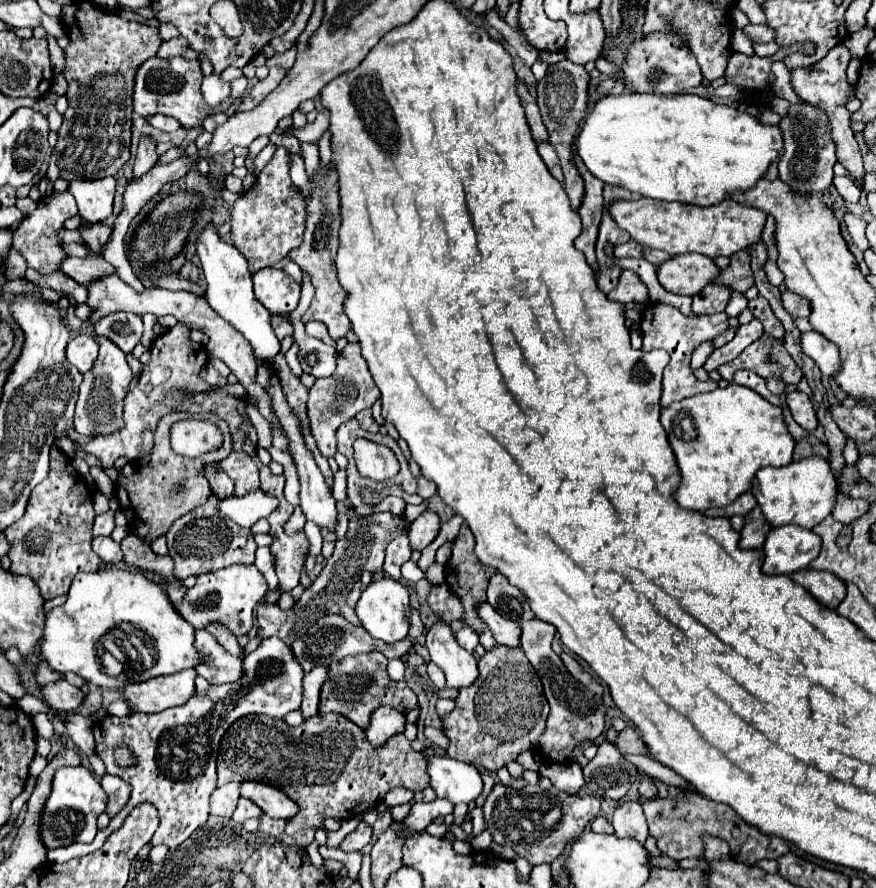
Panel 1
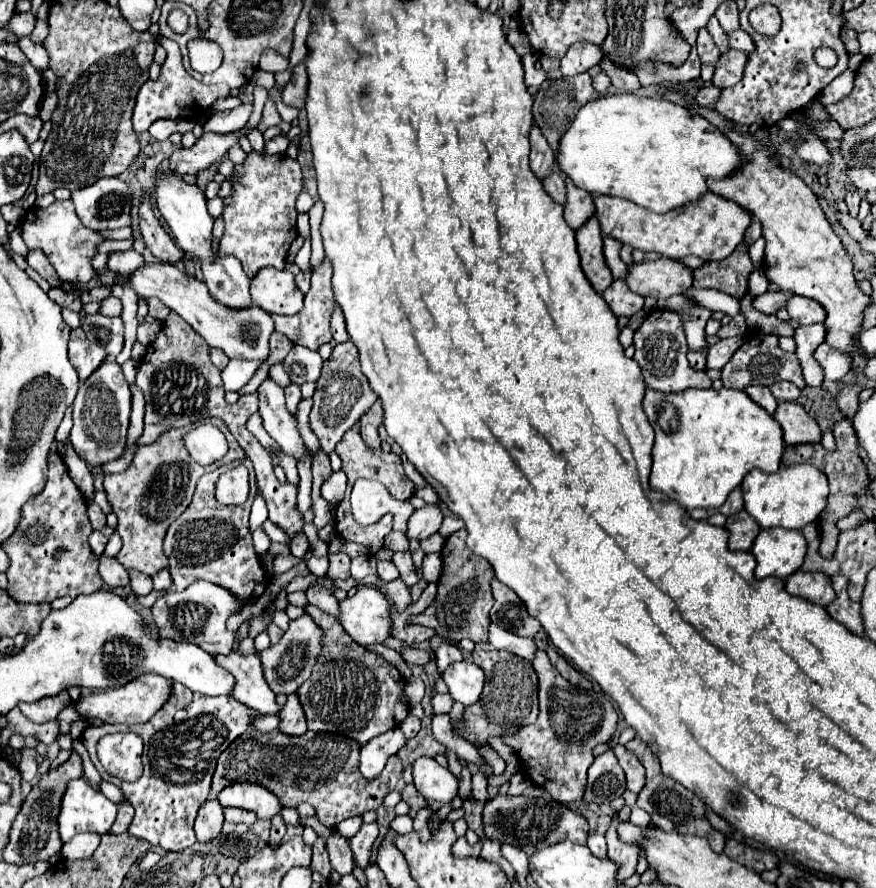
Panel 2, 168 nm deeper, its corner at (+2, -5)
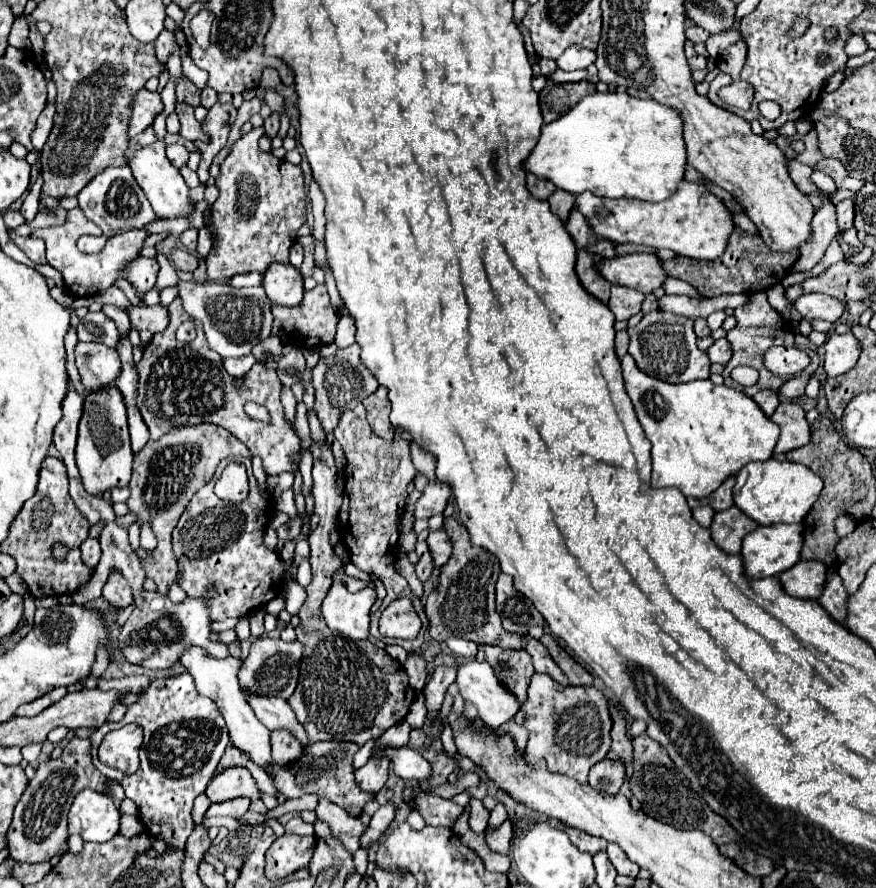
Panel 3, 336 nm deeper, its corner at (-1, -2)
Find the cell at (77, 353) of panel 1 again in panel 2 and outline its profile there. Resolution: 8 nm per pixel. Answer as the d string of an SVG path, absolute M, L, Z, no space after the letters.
M81 327L71 331L69 361L77 369L81 381L85 381L103 363L105 357L107 357L105 349L101 345L95 345L95 343L87 341L87 337L85 337Z

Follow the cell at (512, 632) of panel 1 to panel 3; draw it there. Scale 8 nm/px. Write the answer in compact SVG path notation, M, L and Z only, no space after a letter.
M528 638L526 652L532 656L536 672L542 672L542 674L552 676L552 678L554 678L558 684L562 684L562 686L568 686L568 684L570 684L570 682L566 682L566 676L562 674L562 670L558 668L558 664L556 664L556 662L550 658L548 650L542 646L542 642L540 642L540 640Z

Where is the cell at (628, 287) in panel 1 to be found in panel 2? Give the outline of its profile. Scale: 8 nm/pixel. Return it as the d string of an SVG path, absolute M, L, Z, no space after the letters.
M617 279L613 281L603 293L603 299L607 301L607 305L611 307L611 311L619 317L619 315L627 315L631 317L633 313L643 309L643 297L637 293L631 293L631 289L627 289L627 281L625 279Z

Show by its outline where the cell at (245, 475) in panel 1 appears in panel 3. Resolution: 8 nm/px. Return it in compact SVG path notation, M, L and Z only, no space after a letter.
M256 478L254 488L250 488L250 494L240 504L226 504L216 498L214 494L214 482L208 482L204 488L198 490L198 494L190 500L184 514L180 516L178 526L174 528L174 554L178 558L178 584L182 590L192 598L204 598L210 606L210 618L212 620L226 620L226 618L242 618L248 612L268 604L272 598L276 598L284 588L284 562L278 552L268 550L264 546L264 530L268 524L268 510L272 510L272 498L268 494L262 494Z

